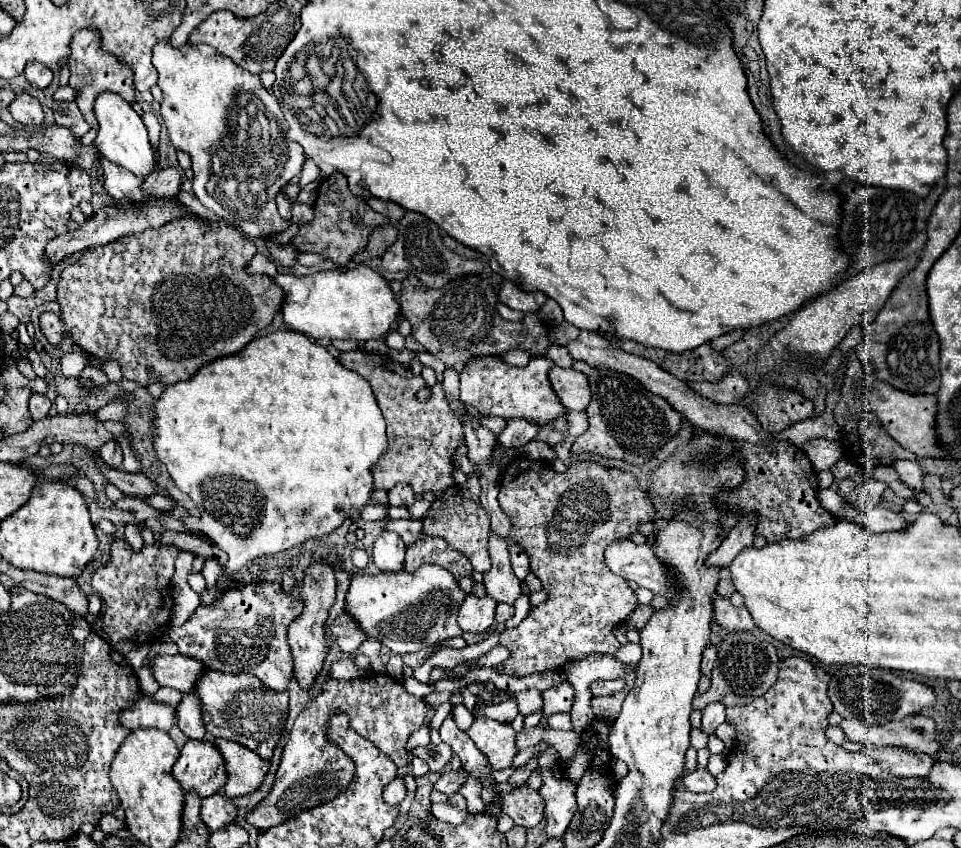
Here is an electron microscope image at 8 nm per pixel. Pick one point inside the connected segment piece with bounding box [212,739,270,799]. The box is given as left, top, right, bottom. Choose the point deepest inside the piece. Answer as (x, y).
(246, 771)

